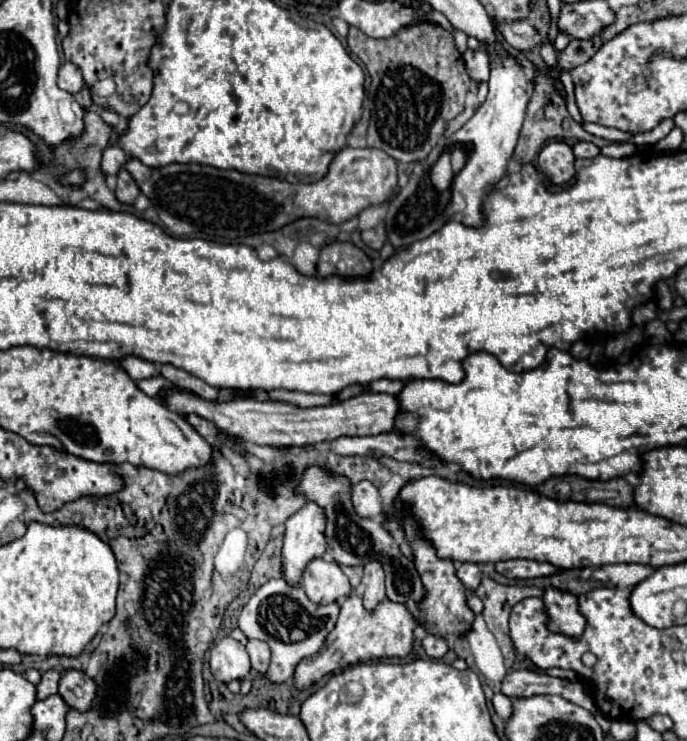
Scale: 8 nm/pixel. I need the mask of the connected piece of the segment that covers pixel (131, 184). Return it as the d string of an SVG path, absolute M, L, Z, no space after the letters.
M126 169L118 171L118 183L116 183L114 193L116 193L116 199L120 203L126 203L126 205L132 205L134 199L140 195L140 189L138 189L136 181L132 179L132 175Z

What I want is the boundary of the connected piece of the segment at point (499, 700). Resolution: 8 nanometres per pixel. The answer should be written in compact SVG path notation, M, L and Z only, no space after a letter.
M494 693L492 705L494 705L496 713L498 713L502 719L508 719L508 717L510 717L510 713L512 713L512 703L510 703L510 699L508 699L504 693Z

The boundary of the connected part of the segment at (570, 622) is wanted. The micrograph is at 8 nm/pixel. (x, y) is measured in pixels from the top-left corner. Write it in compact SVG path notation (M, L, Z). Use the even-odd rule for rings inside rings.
M548 587L544 593L544 603L550 615L550 631L578 637L584 631L584 617L578 613L578 601L572 593Z

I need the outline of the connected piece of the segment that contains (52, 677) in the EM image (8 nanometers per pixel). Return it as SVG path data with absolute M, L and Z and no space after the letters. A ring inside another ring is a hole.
M54 669L46 671L42 675L42 679L40 679L40 683L36 685L38 699L46 699L50 695L56 695L58 693L58 681L60 681L60 673L58 671L54 671Z

